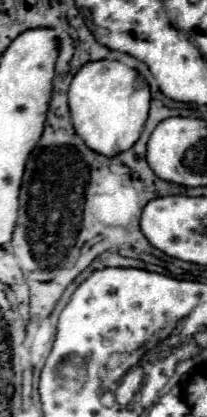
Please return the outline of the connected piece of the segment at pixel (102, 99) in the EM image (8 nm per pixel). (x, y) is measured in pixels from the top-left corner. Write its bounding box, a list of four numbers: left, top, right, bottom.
[68,60,150,156]

